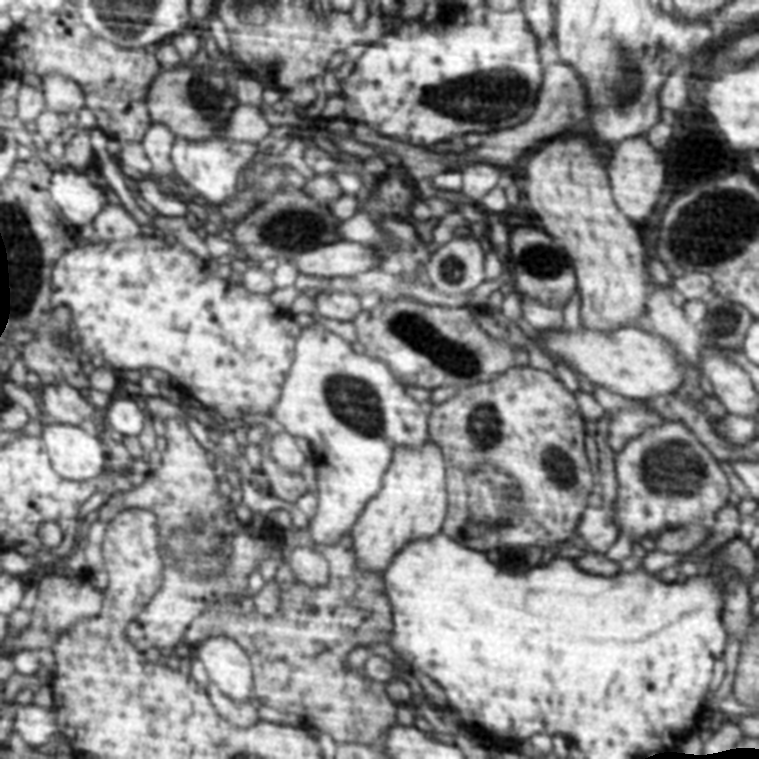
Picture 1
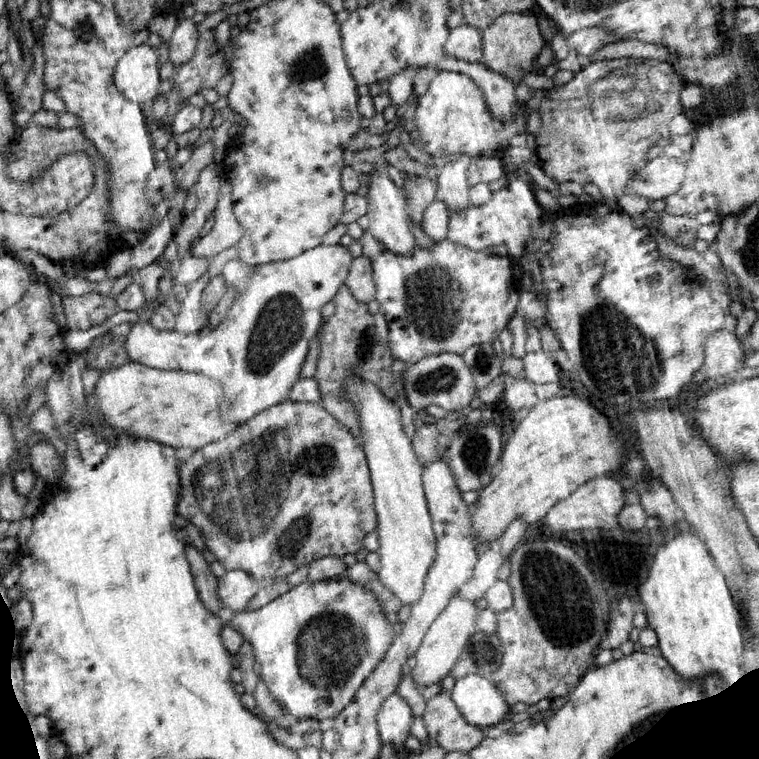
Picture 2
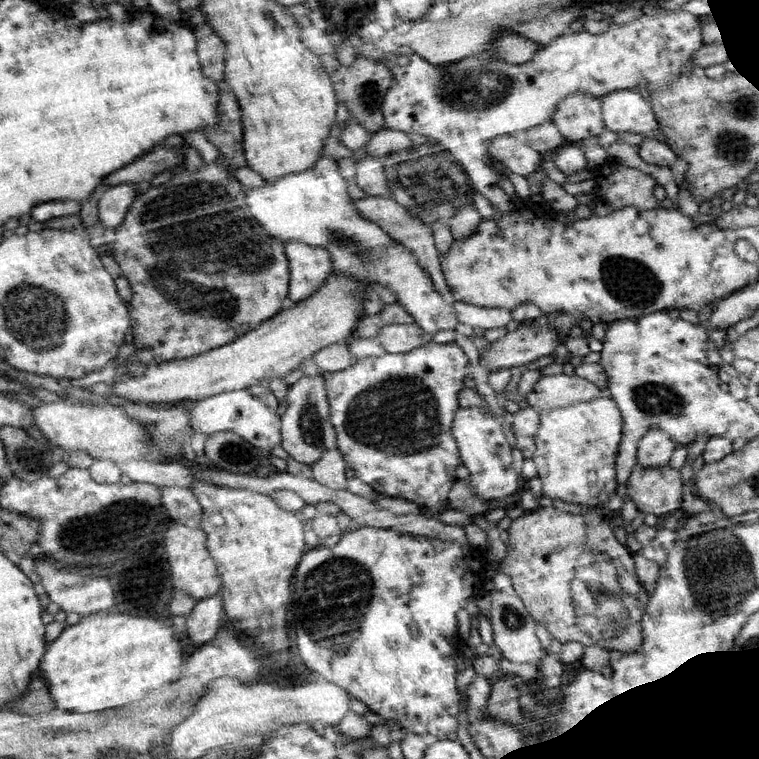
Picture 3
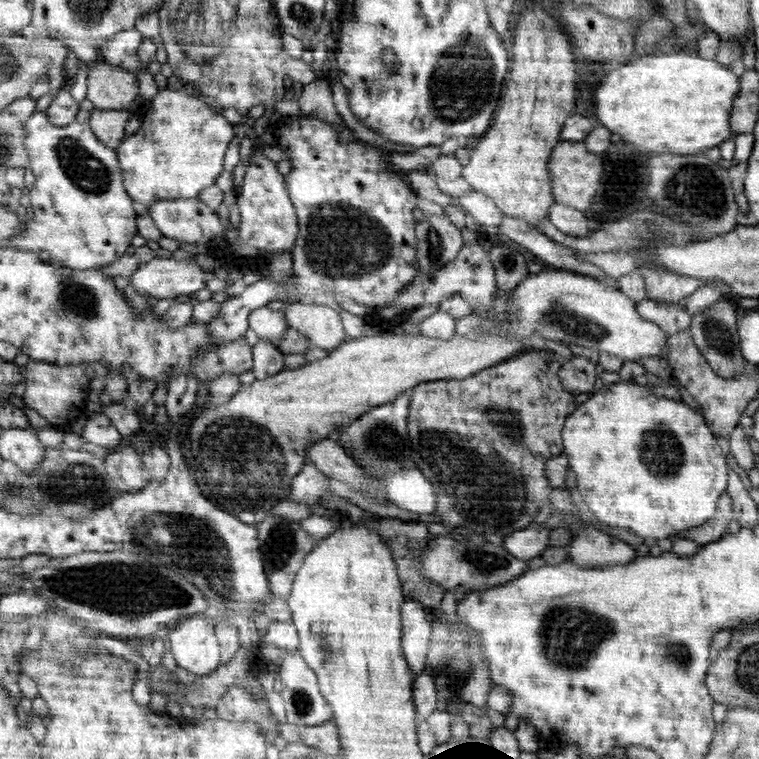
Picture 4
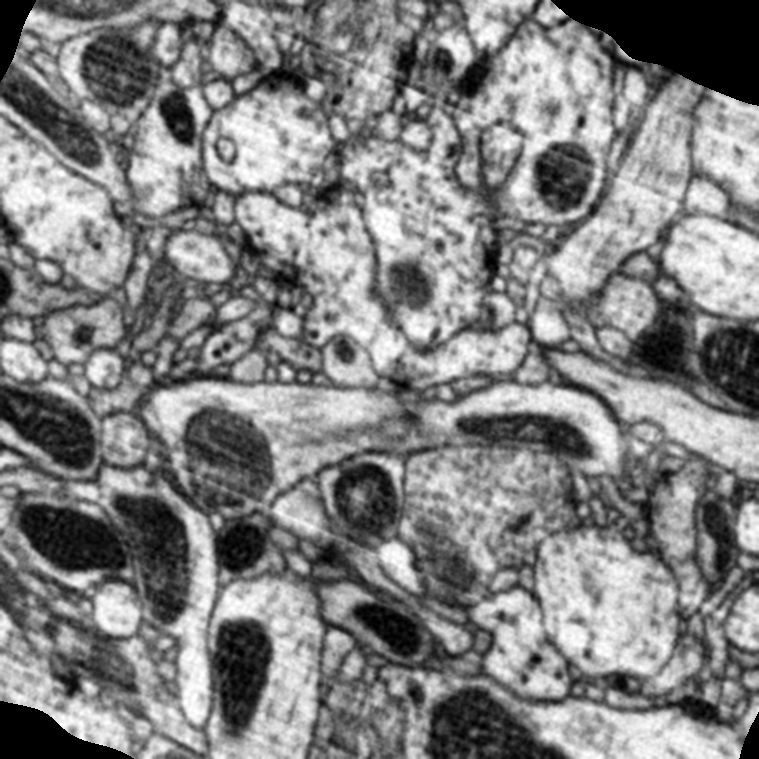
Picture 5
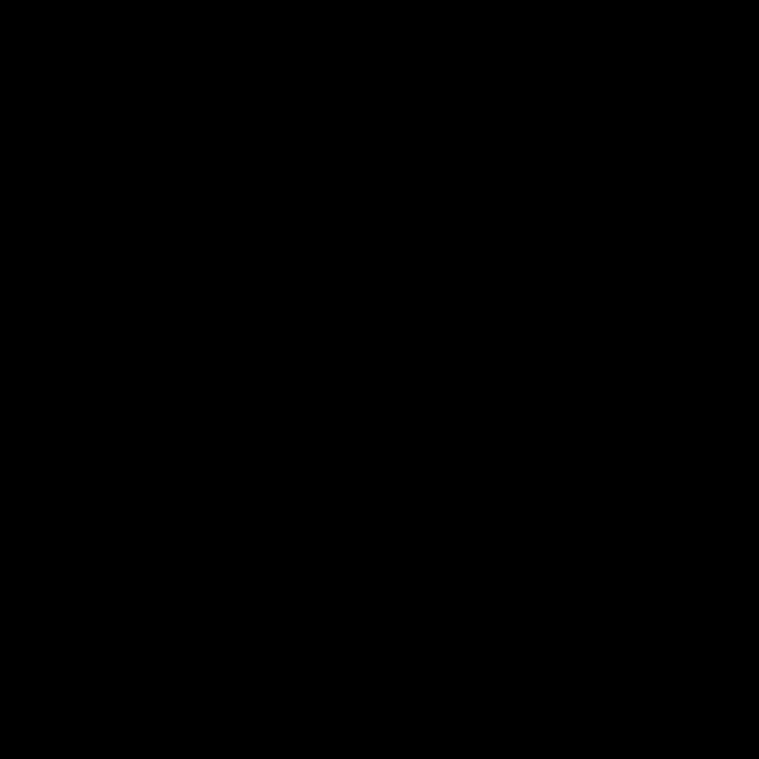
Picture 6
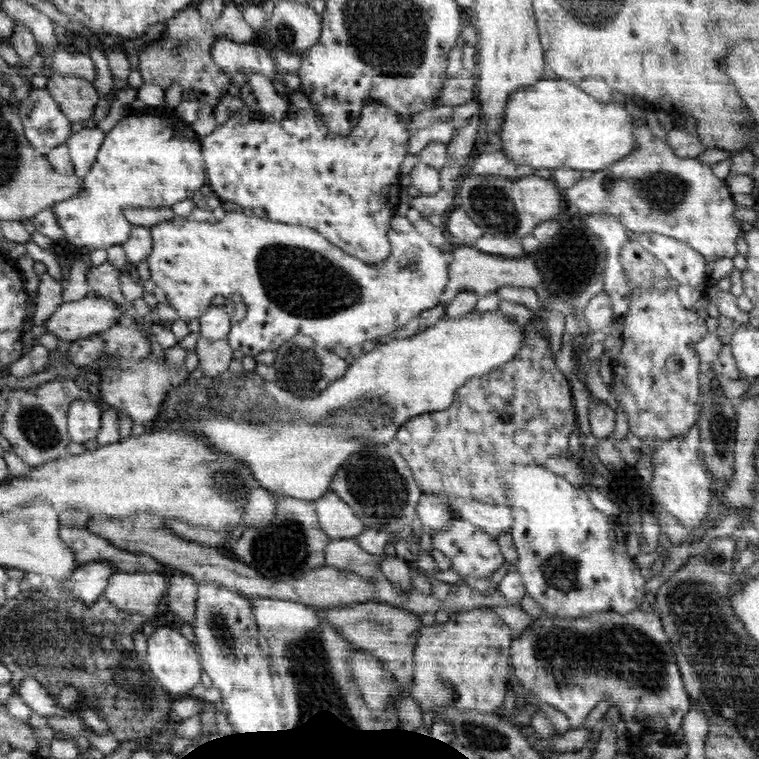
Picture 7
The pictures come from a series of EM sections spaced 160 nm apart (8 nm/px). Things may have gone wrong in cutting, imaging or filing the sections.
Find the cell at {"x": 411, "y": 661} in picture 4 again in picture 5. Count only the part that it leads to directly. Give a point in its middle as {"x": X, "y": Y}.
{"x": 339, "y": 643}

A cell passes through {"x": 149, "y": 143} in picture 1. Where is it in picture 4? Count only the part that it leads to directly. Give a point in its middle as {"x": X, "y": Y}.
{"x": 108, "y": 125}

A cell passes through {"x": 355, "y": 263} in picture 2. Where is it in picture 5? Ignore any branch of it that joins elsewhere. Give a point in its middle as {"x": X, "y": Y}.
{"x": 345, "y": 363}

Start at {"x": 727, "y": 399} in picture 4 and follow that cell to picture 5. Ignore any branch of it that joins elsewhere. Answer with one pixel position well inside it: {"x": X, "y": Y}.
{"x": 672, "y": 509}

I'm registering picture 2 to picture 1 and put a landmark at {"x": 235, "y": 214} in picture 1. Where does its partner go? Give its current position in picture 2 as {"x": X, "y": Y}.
{"x": 413, "y": 148}

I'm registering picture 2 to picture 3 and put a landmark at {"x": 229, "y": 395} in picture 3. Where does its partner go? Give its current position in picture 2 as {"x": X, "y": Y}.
{"x": 417, "y": 465}

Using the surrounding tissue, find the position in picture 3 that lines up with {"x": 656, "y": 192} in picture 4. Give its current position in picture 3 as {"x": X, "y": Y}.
{"x": 116, "y": 565}

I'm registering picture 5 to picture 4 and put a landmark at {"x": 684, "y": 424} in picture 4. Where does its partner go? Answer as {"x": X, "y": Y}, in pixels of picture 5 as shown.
{"x": 654, "y": 579}

